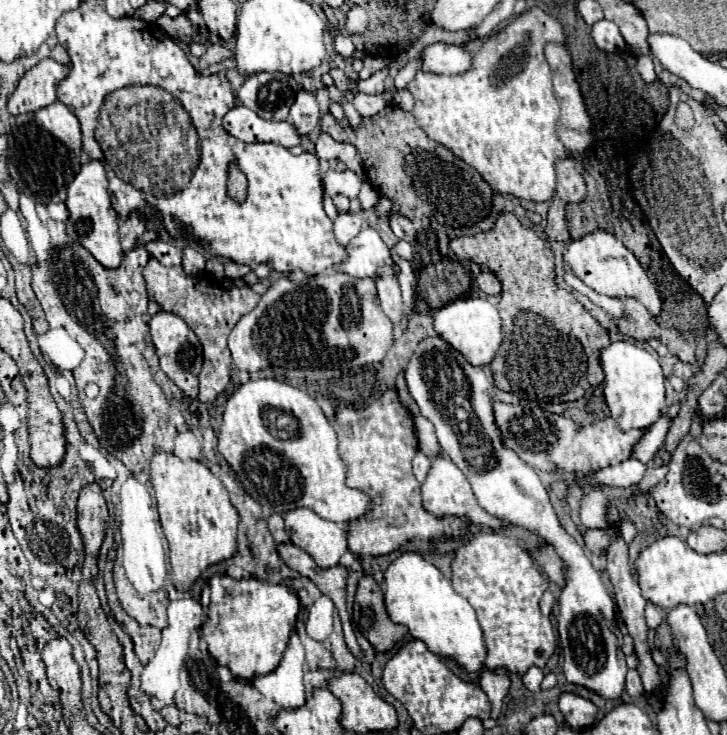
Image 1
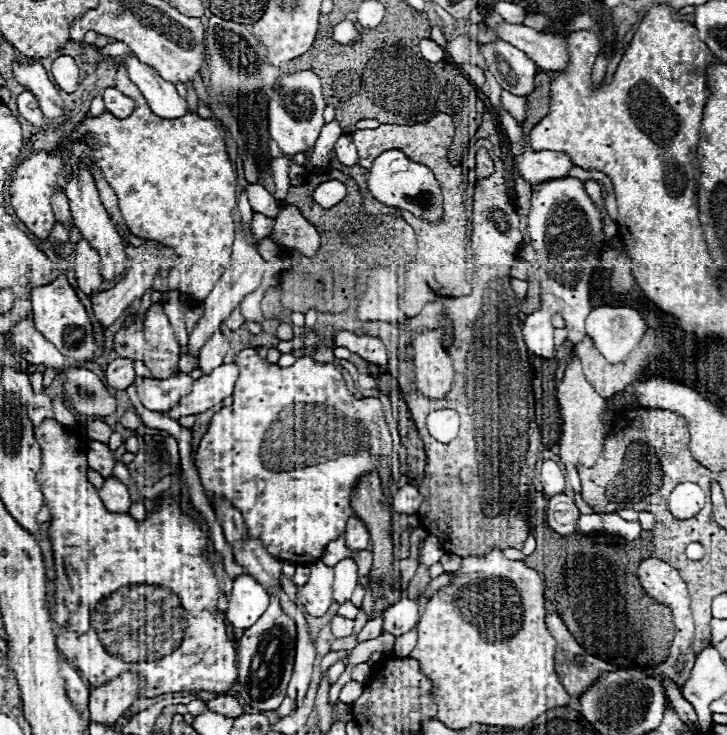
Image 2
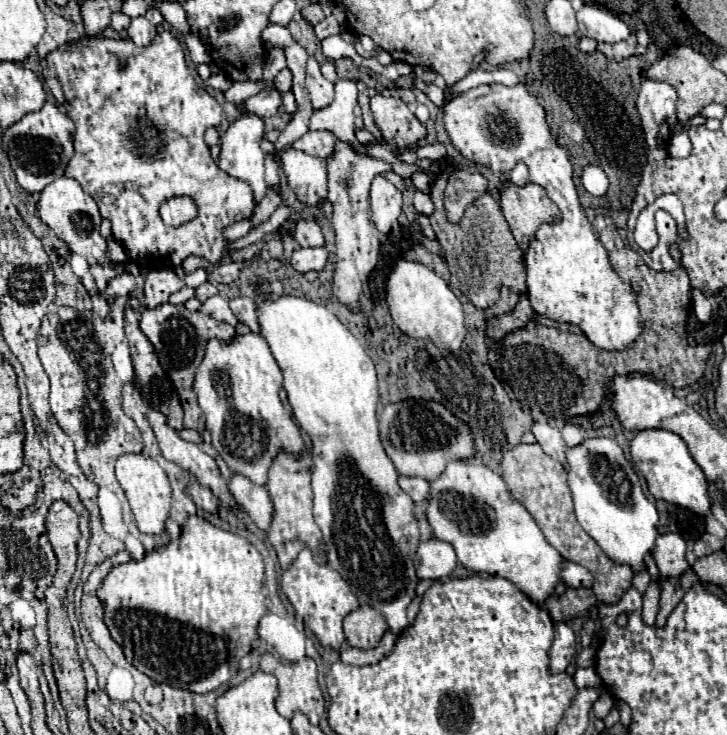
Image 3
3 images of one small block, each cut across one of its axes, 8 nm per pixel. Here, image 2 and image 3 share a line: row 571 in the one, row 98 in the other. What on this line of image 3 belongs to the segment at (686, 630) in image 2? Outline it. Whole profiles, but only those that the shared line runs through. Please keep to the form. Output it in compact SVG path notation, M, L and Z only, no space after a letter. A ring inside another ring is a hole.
M644 80L640 94L638 94L638 114L642 120L642 128L660 128L662 124L662 98L676 98L676 92L670 84L664 82L654 82L654 80ZM654 112L658 114L654 120Z

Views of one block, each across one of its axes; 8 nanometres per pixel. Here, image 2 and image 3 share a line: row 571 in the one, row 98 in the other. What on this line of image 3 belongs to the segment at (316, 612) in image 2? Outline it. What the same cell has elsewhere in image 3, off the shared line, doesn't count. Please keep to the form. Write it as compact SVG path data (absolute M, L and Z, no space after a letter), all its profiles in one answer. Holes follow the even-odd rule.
M314 56L308 58L308 68L306 68L306 88L312 98L314 108L326 108L334 100L334 84L328 82L320 74L320 64L316 62Z

